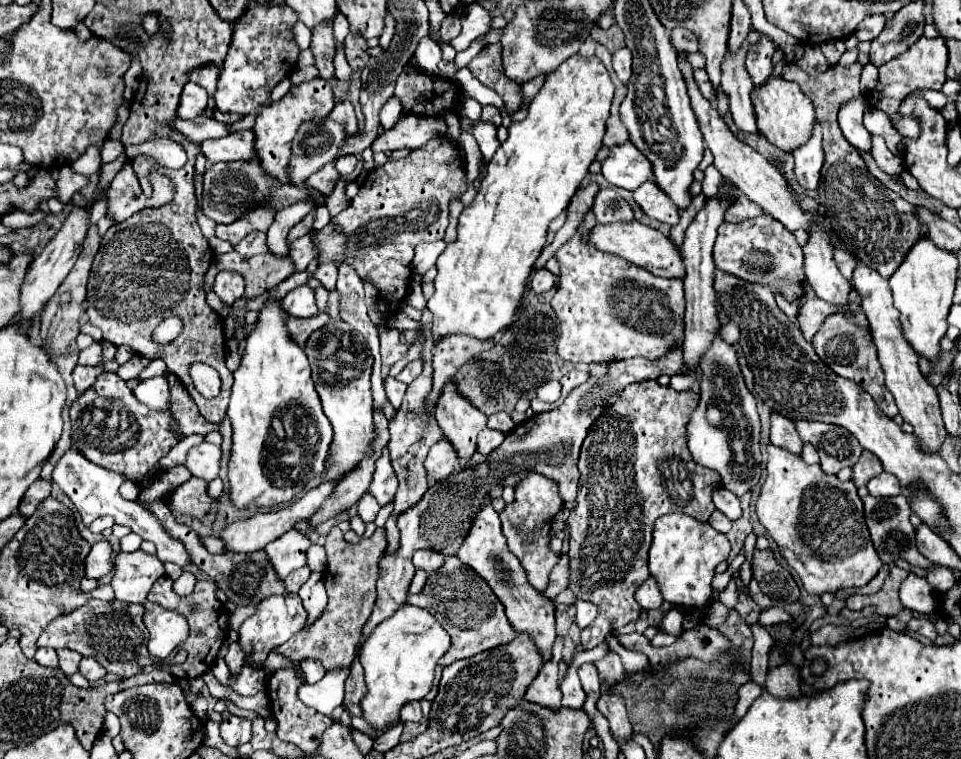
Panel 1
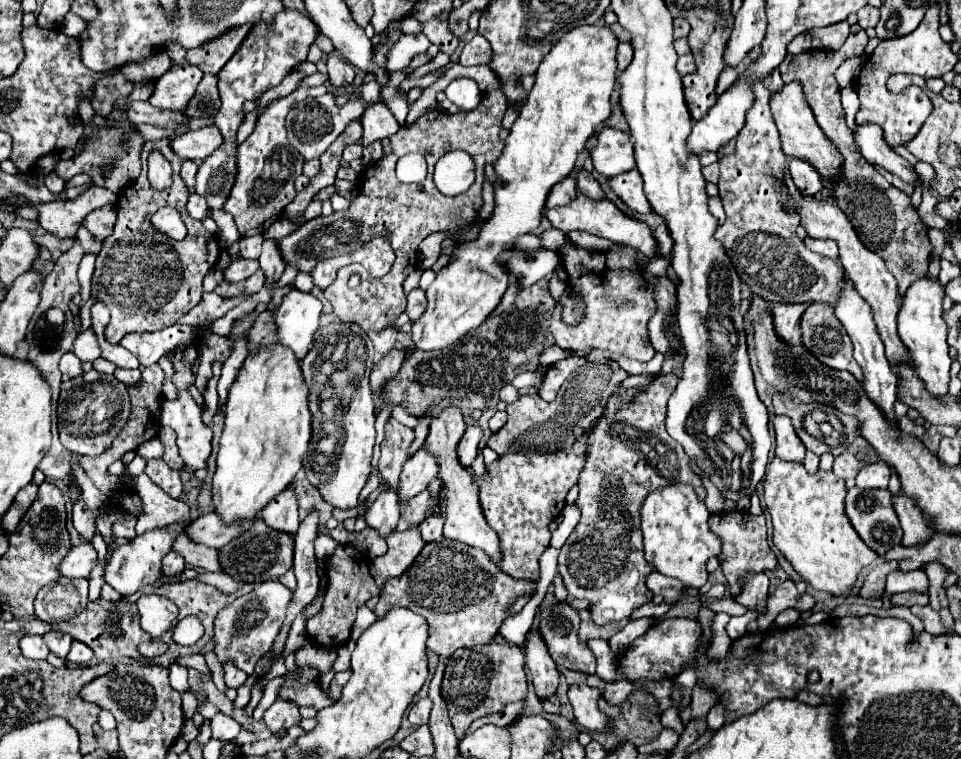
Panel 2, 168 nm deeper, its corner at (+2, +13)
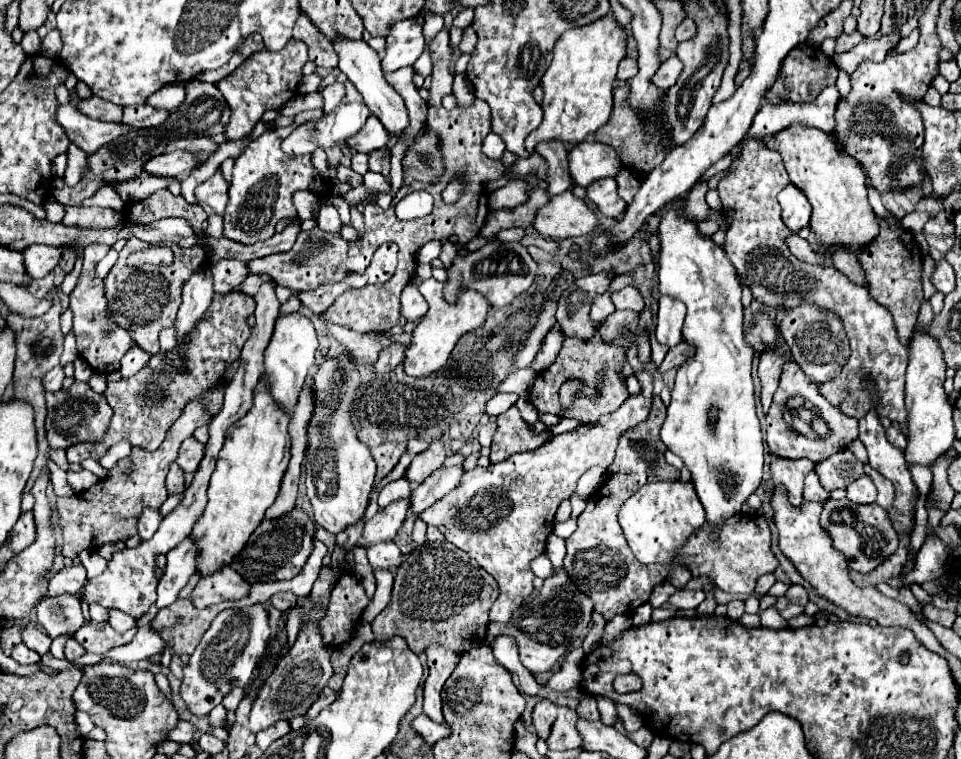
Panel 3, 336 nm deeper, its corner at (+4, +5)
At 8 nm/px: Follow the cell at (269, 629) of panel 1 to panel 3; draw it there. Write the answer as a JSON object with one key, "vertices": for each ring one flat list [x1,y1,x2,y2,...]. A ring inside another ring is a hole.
{"vertices":[[254,604,244,610,224,610,220,612,202,642,190,656,190,662,184,666,184,676,180,684,180,696,194,716,208,716,214,706,222,702,222,698,232,688,244,688,246,680,250,680,260,654,266,648,266,640,270,638,270,626,266,626,266,610,260,604]]}

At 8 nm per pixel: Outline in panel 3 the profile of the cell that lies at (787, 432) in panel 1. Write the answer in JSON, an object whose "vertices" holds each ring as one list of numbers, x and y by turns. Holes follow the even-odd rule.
{"vertices":[[772,458,770,472,774,486,784,486,788,494,788,502,794,508,800,508,803,501,804,478,814,468,810,460,788,460,786,458]]}

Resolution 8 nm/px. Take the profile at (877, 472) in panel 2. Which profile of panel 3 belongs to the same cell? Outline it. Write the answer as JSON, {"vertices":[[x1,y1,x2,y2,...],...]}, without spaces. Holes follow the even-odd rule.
{"vertices":[[868,476,854,480,854,484,846,488,846,492,848,492,846,498,854,504,874,504,876,502,876,488]]}

